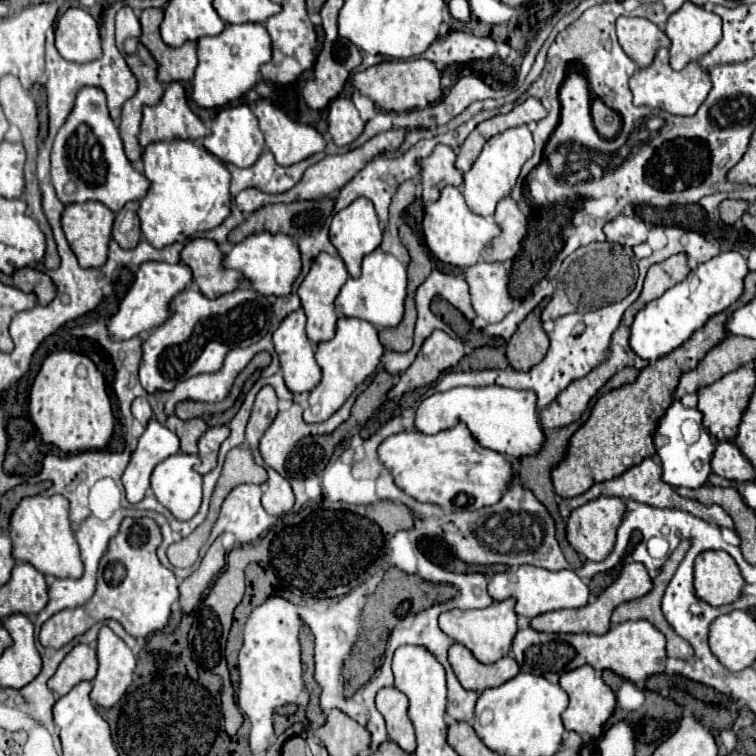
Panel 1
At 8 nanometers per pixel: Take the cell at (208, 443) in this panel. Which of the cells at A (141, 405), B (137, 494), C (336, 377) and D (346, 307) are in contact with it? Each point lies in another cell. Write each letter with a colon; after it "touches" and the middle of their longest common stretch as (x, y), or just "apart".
A: apart
B: apart
C: apart
D: apart

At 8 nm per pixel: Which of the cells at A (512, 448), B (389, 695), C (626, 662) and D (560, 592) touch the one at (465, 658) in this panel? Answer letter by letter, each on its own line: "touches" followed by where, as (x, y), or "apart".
A: apart
B: apart
C: touches (516, 661)
D: apart

